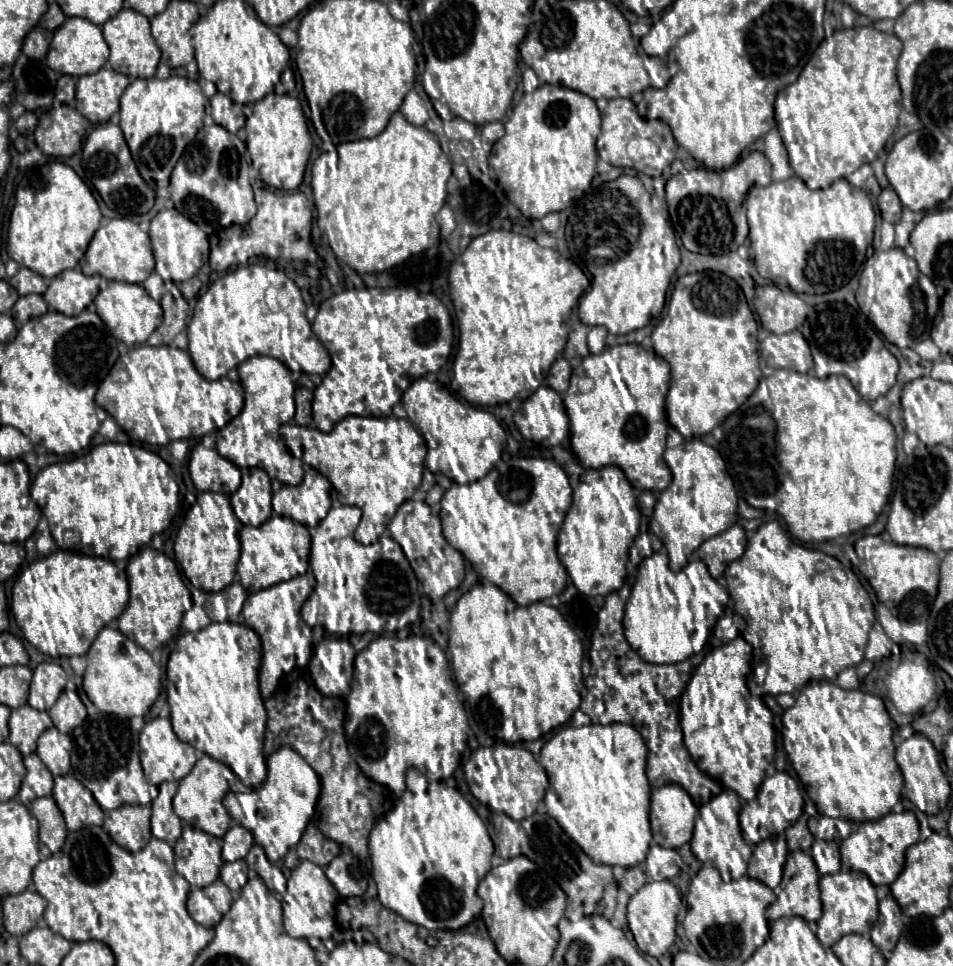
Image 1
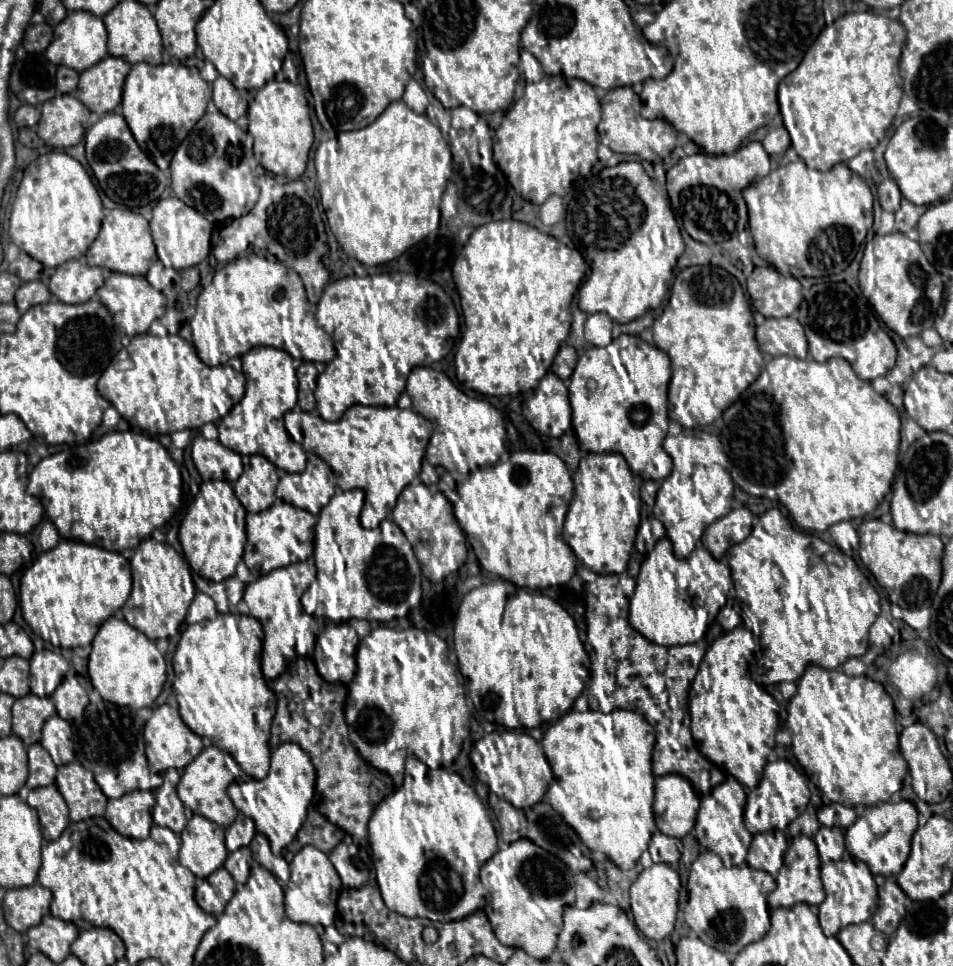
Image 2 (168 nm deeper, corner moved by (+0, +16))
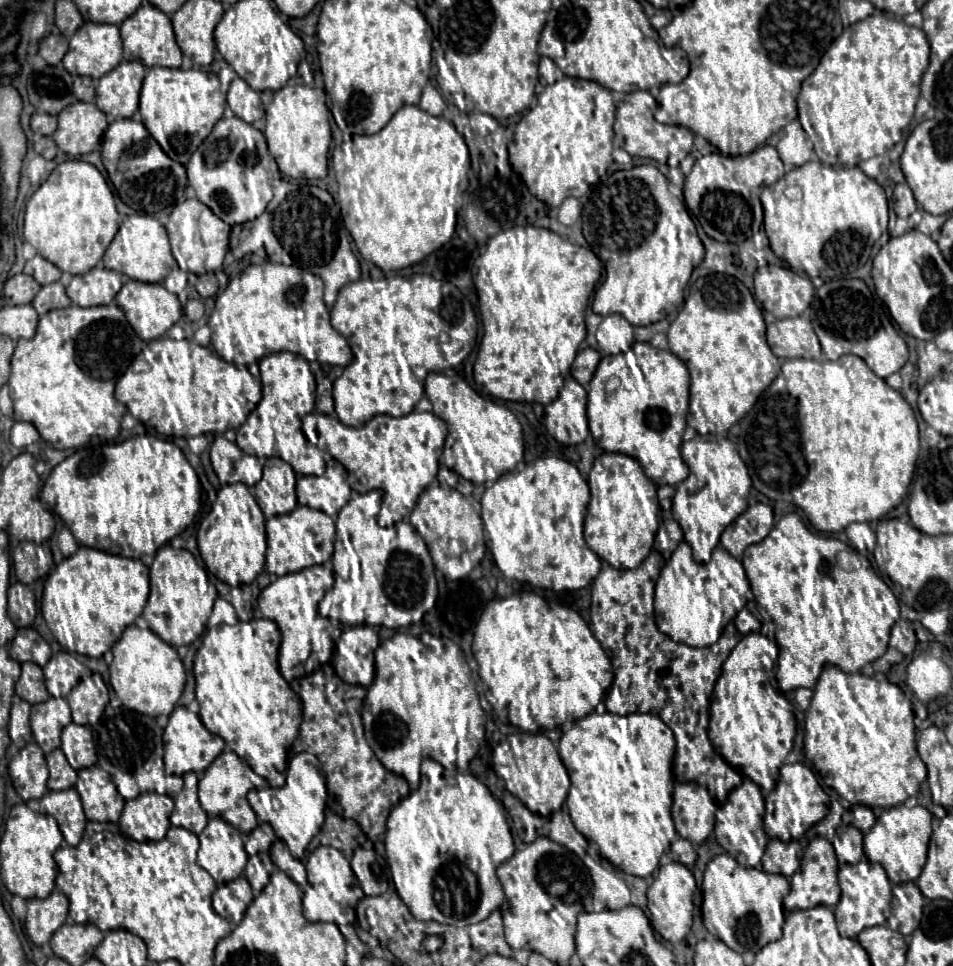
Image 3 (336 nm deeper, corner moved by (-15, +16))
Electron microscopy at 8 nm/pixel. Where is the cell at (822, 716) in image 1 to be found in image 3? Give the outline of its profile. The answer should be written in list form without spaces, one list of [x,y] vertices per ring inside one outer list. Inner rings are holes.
[[[827,666],[813,688],[813,700],[805,720],[805,756],[813,764],[817,774],[833,776],[829,784],[841,798],[851,804],[863,804],[869,808],[891,808],[905,802],[919,792],[919,784],[927,778],[925,766],[919,762],[915,748],[911,700],[903,690],[891,682],[879,682],[863,674],[845,674],[837,666]]]

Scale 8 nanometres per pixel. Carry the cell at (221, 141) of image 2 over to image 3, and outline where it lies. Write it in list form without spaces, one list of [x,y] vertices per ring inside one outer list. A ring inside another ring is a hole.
[[[237,116],[221,118],[215,124],[213,132],[191,156],[187,164],[187,176],[197,198],[207,204],[223,222],[233,226],[261,216],[265,206],[273,198],[269,162],[271,156],[259,130]]]

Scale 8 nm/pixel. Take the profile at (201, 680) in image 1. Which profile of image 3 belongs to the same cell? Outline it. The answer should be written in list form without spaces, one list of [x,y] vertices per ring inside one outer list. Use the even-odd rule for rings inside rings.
[[[271,620],[213,626],[207,628],[203,636],[203,646],[195,656],[193,668],[197,682],[195,696],[205,728],[219,734],[225,744],[273,788],[285,784],[287,750],[297,738],[302,722],[301,701],[279,672],[279,642],[279,630]]]

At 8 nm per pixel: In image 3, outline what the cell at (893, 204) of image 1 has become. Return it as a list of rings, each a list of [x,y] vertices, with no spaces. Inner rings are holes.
[[[897,184],[895,190],[893,190],[893,198],[895,198],[893,210],[899,218],[907,218],[917,210],[917,202],[915,202],[913,192],[907,184]]]

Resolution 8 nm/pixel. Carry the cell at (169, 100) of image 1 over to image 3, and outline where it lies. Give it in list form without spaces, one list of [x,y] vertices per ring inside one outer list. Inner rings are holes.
[[[149,68],[141,90],[141,120],[145,128],[155,136],[159,146],[181,164],[187,164],[197,146],[211,134],[215,122],[223,116],[227,102],[219,88],[219,78],[213,72],[203,70],[171,70],[171,68]]]

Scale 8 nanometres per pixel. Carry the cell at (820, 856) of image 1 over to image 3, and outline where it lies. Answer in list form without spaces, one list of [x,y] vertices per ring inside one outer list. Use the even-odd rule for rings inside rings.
[[[855,826],[837,828],[833,848],[841,864],[857,864],[863,858],[863,834]]]

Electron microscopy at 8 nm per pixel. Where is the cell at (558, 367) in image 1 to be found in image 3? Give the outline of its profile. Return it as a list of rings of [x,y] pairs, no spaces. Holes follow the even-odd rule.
[[[583,348],[583,350],[579,350],[579,354],[577,354],[575,362],[573,362],[573,368],[571,368],[573,378],[575,378],[579,384],[585,386],[585,384],[593,378],[593,372],[595,372],[599,360],[601,360],[601,354],[599,354],[597,350],[593,350],[593,348]]]

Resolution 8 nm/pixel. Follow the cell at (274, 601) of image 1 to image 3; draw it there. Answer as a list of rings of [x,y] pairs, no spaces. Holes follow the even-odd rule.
[[[327,562],[305,568],[301,572],[281,576],[259,594],[259,610],[261,610],[263,618],[273,620],[281,630],[283,640],[281,640],[281,648],[279,648],[279,670],[285,676],[285,680],[289,680],[289,682],[299,676],[297,666],[305,664],[307,658],[314,656],[315,659],[316,656],[319,664],[325,664],[329,657],[329,661],[331,660],[335,644],[333,639],[342,631],[332,627],[330,621],[321,617],[317,610],[319,600],[331,586],[333,586],[333,568],[331,568],[331,562]]]

